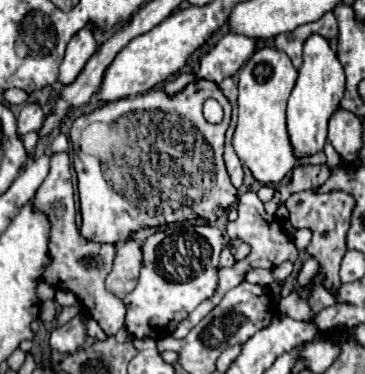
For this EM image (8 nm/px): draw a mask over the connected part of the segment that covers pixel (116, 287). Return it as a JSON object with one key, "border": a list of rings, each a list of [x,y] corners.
{"border":[[[127,239],[123,245],[117,245],[117,255],[113,261],[113,269],[105,279],[105,287],[119,299],[135,289],[141,269],[141,243]]]}

